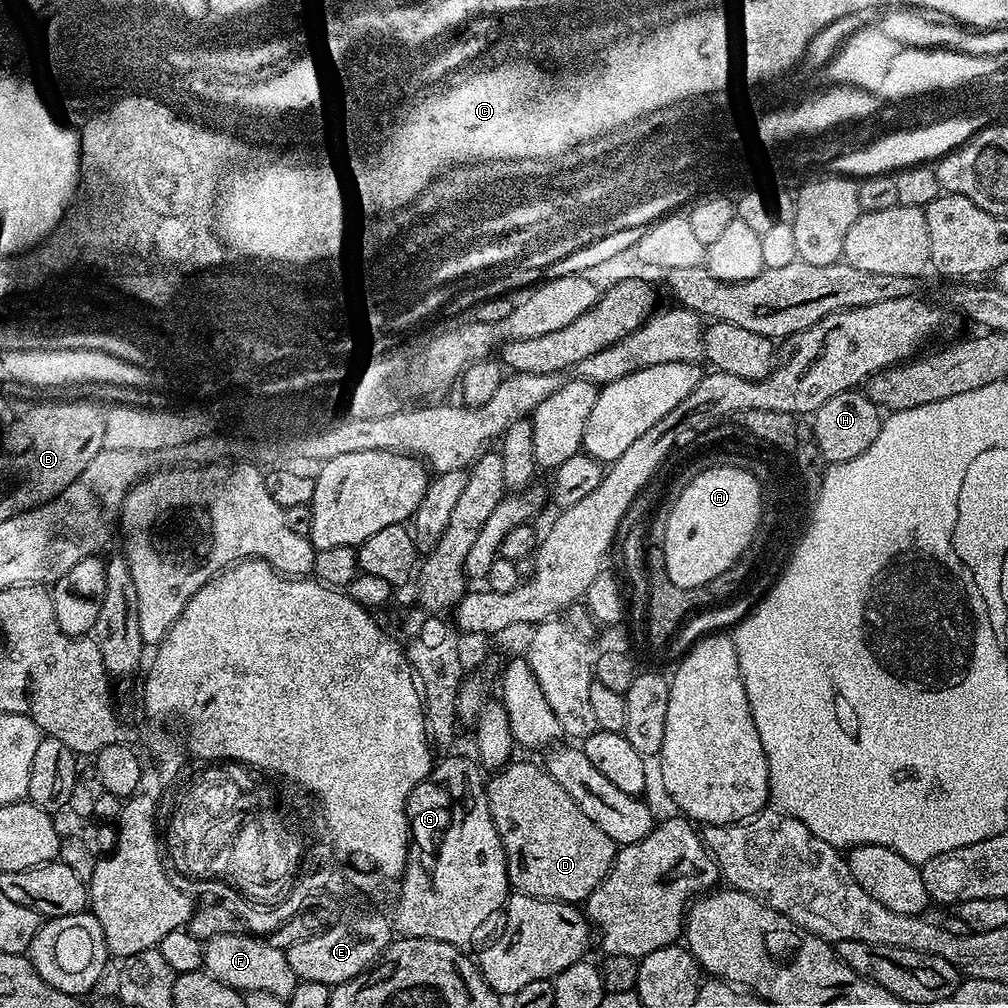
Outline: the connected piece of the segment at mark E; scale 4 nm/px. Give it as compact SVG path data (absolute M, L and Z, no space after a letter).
M368 917L348 924L347 927L336 928L335 932L329 932L327 935L300 940L297 944L288 946L286 951L290 970L294 970L297 981L309 980L335 986L344 984L373 967L393 939L384 927L384 921Z

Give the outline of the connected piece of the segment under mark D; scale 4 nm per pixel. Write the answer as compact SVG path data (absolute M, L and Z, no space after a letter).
M520 760L509 762L495 773L493 780L487 781L488 805L490 806L490 814L494 818L494 826L498 830L498 838L504 847L504 853L508 859L508 882L516 892L524 892L527 896L537 896L539 900L561 900L564 904L579 905L581 902L587 901L591 892L593 892L599 884L604 881L606 874L612 868L612 864L616 861L618 846L608 835L606 835L600 827L594 822L590 822L590 818L586 818L586 814L582 814L582 810L578 806L578 802L574 802L574 798L570 798L570 794L566 794L566 790L562 790L562 786L558 786L558 782L543 767L540 768L536 764L531 764L528 760Z

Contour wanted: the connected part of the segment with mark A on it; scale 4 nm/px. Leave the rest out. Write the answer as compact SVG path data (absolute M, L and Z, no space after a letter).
M721 467L708 469L696 478L678 496L670 510L669 521L662 527L663 551L665 556L665 572L670 578L673 589L703 589L712 578L718 578L723 571L734 566L743 554L753 547L756 531L760 527L759 502L761 481L754 472L742 468Z

